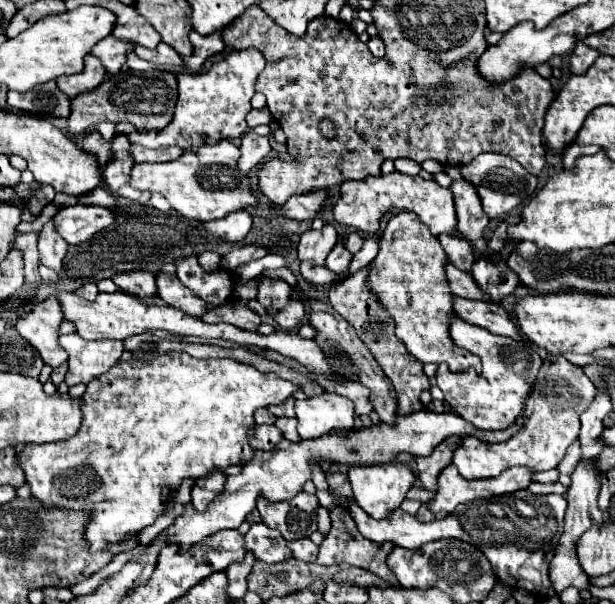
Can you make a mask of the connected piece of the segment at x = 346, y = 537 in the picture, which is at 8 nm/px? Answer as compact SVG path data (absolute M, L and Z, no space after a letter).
M334 507L334 509L330 511L330 517L334 517L334 523L332 523L332 529L328 531L328 535L324 537L322 545L320 545L320 553L318 553L318 559L316 559L316 561L318 561L320 565L346 563L346 565L352 565L352 567L360 567L360 569L366 569L366 571L376 573L376 575L382 577L388 585L398 587L398 581L396 581L394 573L390 573L390 569L388 569L388 565L386 565L386 557L388 557L388 553L394 549L394 545L390 545L390 543L378 545L378 543L374 543L374 541L366 541L366 539L358 533L354 521L350 521L350 515L346 515L346 511L344 511L342 507Z

